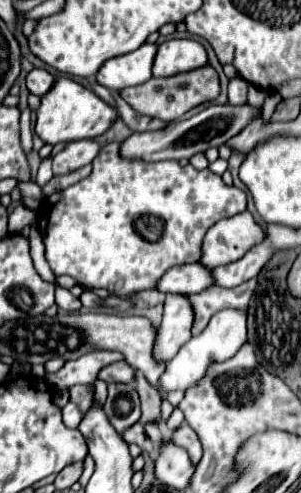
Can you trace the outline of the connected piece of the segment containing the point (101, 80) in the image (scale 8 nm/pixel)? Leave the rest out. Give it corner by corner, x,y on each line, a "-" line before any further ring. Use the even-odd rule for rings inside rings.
143,43
137,51
107,59
95,73
95,81
111,91
121,91
123,87
135,87
151,79
151,63
155,59
157,45

